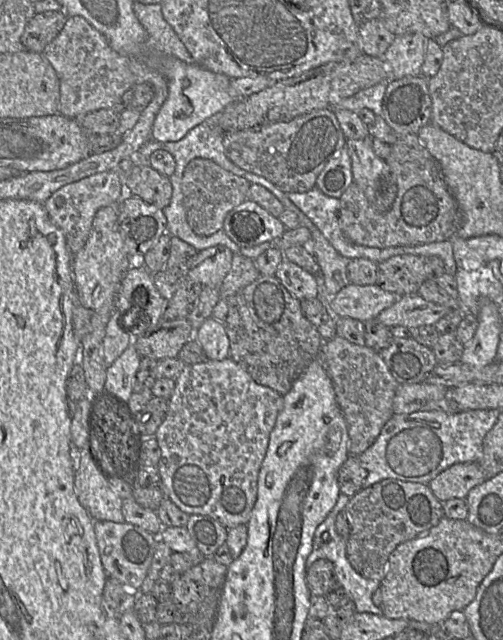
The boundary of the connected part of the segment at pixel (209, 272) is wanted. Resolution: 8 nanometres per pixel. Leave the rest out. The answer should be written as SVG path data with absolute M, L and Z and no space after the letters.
M223 245L198 251L187 275L202 286L219 287L231 269L233 253Z

